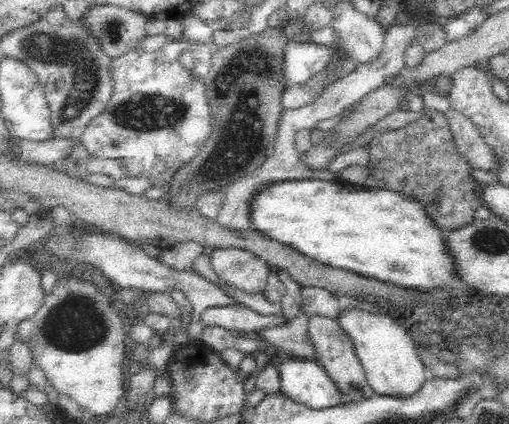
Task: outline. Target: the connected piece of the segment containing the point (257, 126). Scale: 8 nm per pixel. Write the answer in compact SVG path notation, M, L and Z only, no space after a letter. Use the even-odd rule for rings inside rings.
M283 26L265 28L239 39L238 43L219 46L213 51L209 73L204 77L205 96L213 116L213 131L197 155L182 164L168 185L170 203L194 207L195 199L206 188L221 187L253 173L267 158L265 151L274 147L280 119L284 113L281 101L288 86L285 69L285 46L289 40Z

